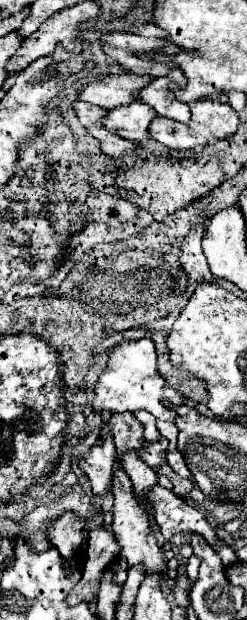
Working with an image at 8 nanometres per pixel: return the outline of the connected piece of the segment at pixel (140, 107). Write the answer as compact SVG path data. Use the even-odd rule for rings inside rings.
M135 100L127 106L119 106L115 110L111 110L107 114L107 118L103 120L105 128L111 132L117 132L119 136L127 138L127 140L147 140L151 138L149 134L149 126L155 120L155 110L151 110L151 106Z

